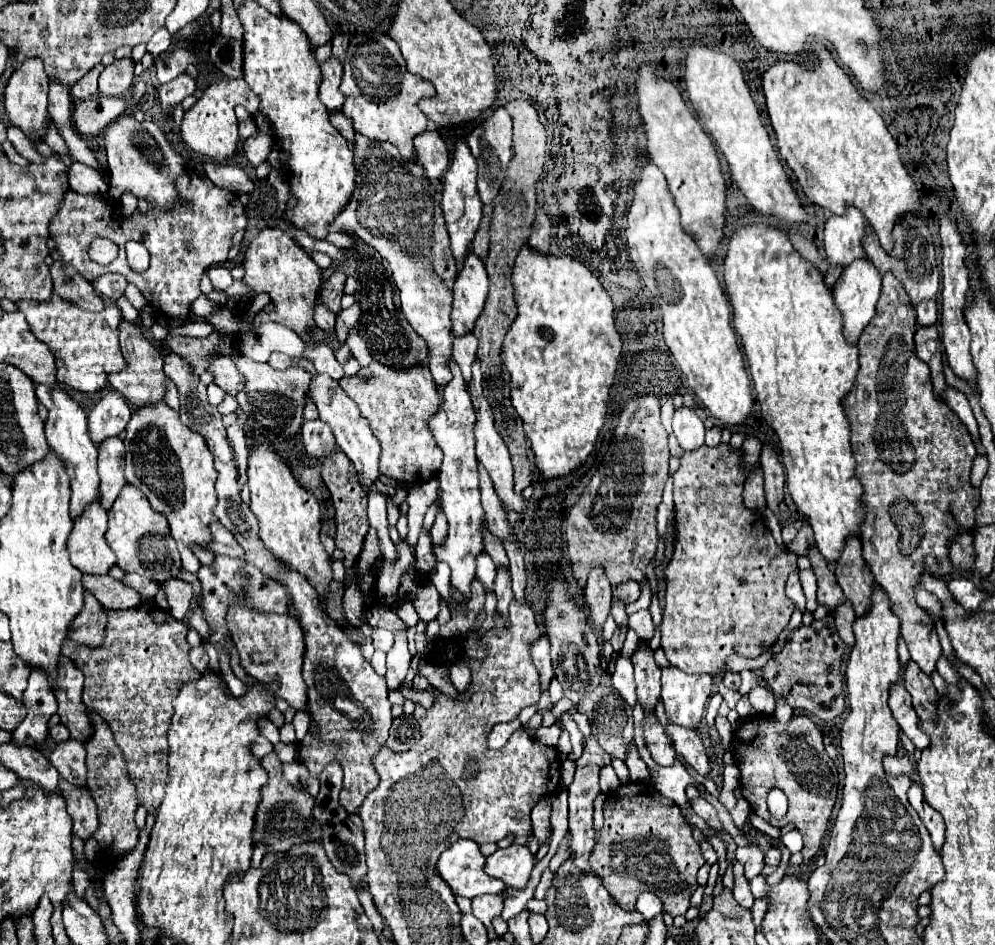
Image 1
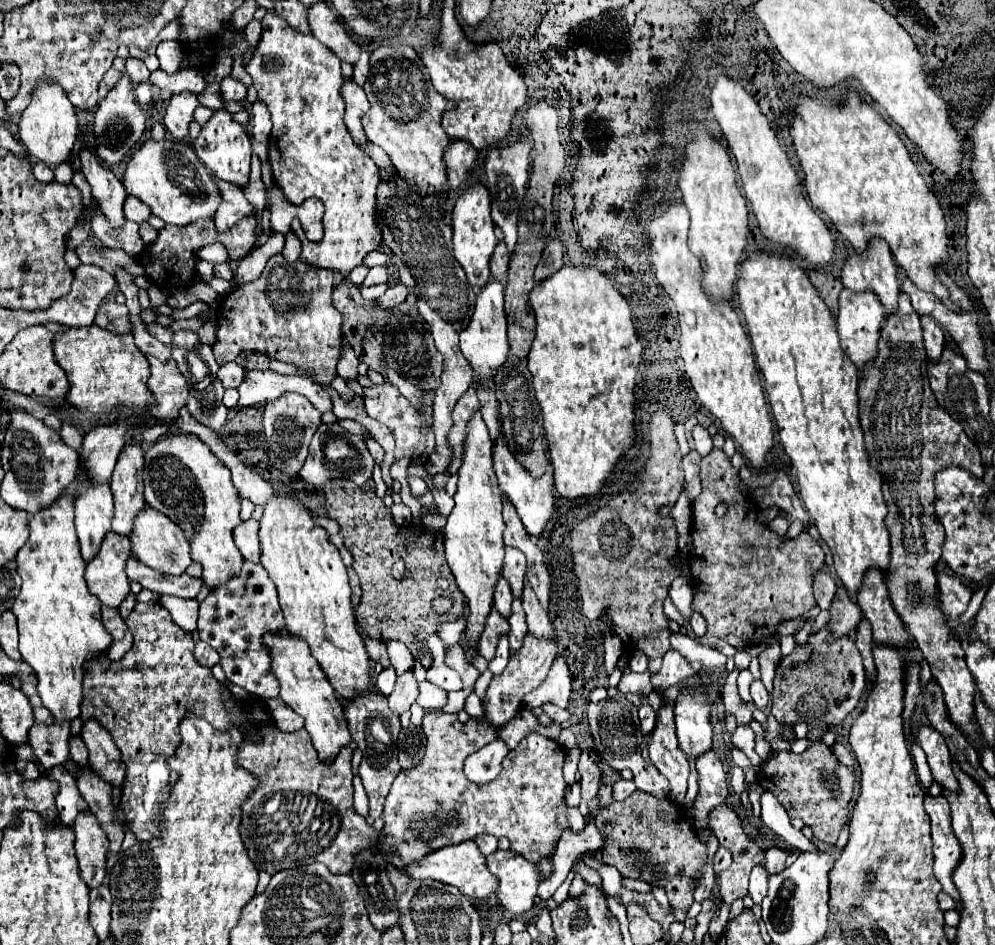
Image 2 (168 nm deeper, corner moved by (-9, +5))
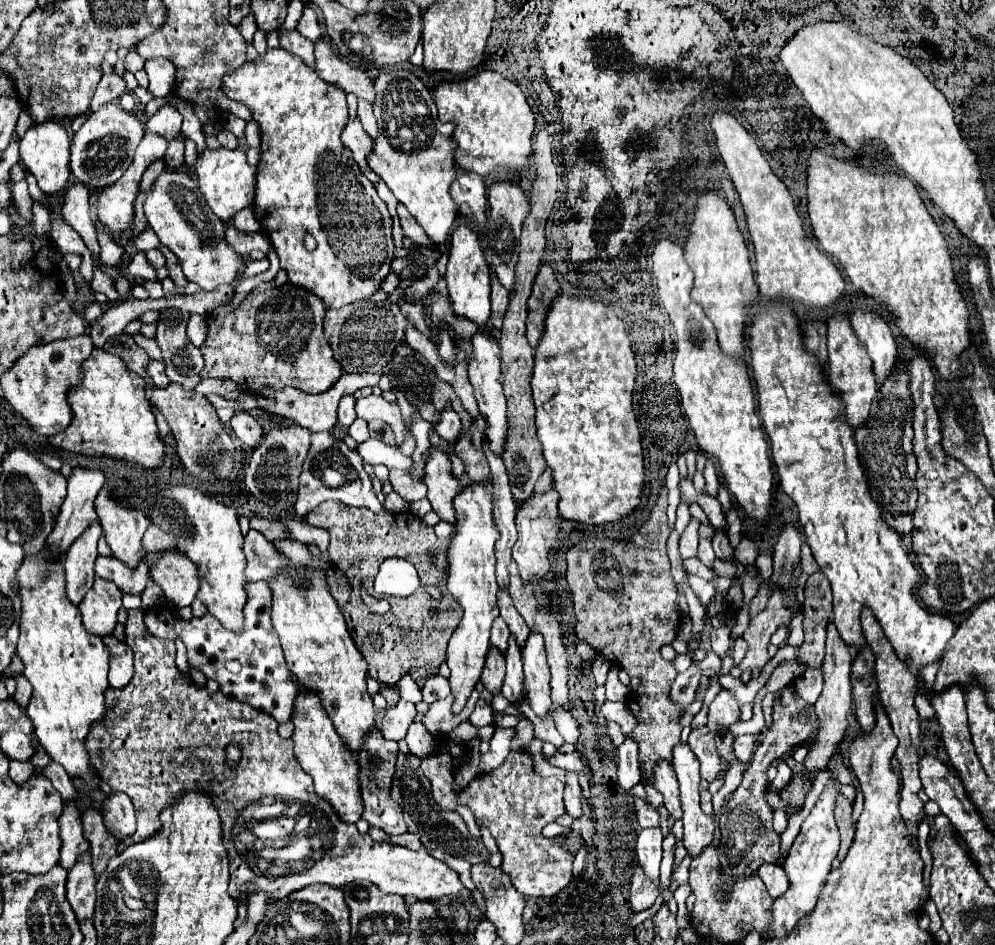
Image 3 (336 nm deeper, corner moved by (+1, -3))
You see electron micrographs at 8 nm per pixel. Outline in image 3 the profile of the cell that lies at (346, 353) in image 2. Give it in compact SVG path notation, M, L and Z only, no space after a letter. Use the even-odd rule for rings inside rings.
M345 395L339 401L339 419L337 419L337 423L347 429L353 423L353 419L355 419L355 397Z

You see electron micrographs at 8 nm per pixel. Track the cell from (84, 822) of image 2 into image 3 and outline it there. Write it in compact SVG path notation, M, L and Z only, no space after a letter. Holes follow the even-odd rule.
M81 853L67 877L67 901L77 919L87 919L95 909L95 873L91 867L91 853Z

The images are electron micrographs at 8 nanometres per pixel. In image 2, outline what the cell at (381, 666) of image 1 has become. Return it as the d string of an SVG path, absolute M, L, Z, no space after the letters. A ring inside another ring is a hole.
M385 669L385 671L381 671L379 675L377 675L377 683L375 683L375 687L385 695L385 697L389 697L391 695L391 691L393 691L393 685L395 685L395 669Z

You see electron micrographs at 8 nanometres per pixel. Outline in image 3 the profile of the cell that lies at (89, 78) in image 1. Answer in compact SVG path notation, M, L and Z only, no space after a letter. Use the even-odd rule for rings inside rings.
M115 73L103 75L95 89L95 95L91 99L91 111L97 111L99 105L103 105L103 103L117 101L123 93L125 93L125 81L119 75L115 75Z

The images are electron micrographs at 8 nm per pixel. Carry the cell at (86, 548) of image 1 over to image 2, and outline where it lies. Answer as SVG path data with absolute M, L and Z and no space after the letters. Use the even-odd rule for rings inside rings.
M109 531L99 555L85 569L85 579L91 595L95 595L107 607L119 609L123 599L131 593L129 579L125 575L127 559L129 539Z

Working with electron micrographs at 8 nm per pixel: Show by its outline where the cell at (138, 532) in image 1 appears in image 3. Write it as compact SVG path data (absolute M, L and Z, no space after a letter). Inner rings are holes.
M175 547L161 553L161 557L149 567L149 575L175 607L191 605L199 589L193 561L181 555Z

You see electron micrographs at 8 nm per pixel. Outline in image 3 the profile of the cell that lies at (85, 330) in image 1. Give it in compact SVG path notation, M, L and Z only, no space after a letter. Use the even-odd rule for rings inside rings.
M93 347L89 359L81 363L81 379L69 391L73 419L63 433L49 437L48 444L83 455L111 455L133 461L141 467L163 463L163 441L157 437L155 415L145 399L145 379L131 371L119 355Z

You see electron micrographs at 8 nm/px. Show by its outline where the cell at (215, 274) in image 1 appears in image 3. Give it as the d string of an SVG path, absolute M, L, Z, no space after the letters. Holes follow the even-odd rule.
M163 169L151 189L143 193L143 211L159 241L181 261L187 281L197 283L201 289L213 291L223 283L233 283L245 269L241 255L233 253L233 249L225 243L225 225L209 209L197 181L183 169Z

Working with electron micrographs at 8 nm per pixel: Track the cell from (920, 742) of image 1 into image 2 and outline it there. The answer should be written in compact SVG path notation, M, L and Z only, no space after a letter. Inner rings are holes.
M921 727L917 733L917 743L927 753L929 767L933 771L933 777L939 785L951 791L959 791L959 781L951 769L951 753L947 749L947 743L939 733L931 727Z

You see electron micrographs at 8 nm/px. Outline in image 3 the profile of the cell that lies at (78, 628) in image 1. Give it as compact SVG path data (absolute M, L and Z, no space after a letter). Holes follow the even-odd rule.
M113 635L103 637L103 643L109 647L109 653L111 653L109 685L125 687L133 675L133 651L129 647L125 647L125 643L115 639Z

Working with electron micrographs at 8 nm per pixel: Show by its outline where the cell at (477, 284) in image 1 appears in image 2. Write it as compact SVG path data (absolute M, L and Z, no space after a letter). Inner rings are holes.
M491 279L479 293L477 293L477 305L473 319L469 327L461 333L461 351L479 375L481 383L487 385L495 379L499 367L507 361L509 353L509 341L507 341L507 317L503 307L503 285L497 279Z

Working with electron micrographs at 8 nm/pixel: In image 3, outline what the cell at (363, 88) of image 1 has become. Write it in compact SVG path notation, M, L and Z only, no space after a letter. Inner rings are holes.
M385 71L373 81L373 87L373 113L377 117L379 135L373 139L373 149L367 155L367 163L387 183L397 201L401 201L417 219L429 239L443 243L457 215L457 205L453 205L449 197L449 185L455 177L451 141L455 125L441 123L437 119L437 107L431 91L411 71Z

